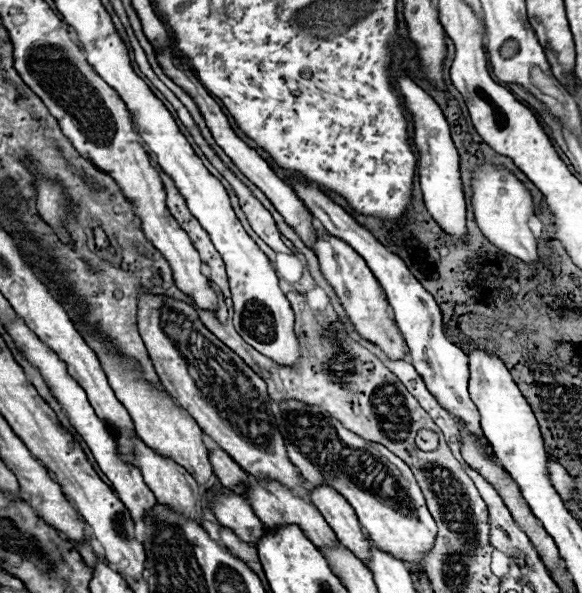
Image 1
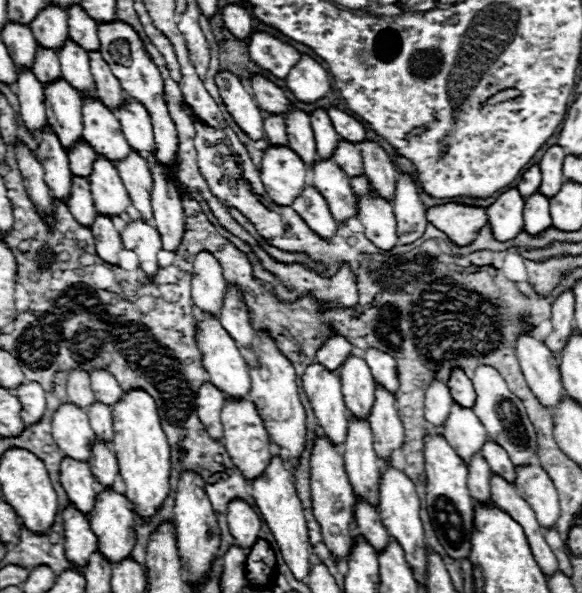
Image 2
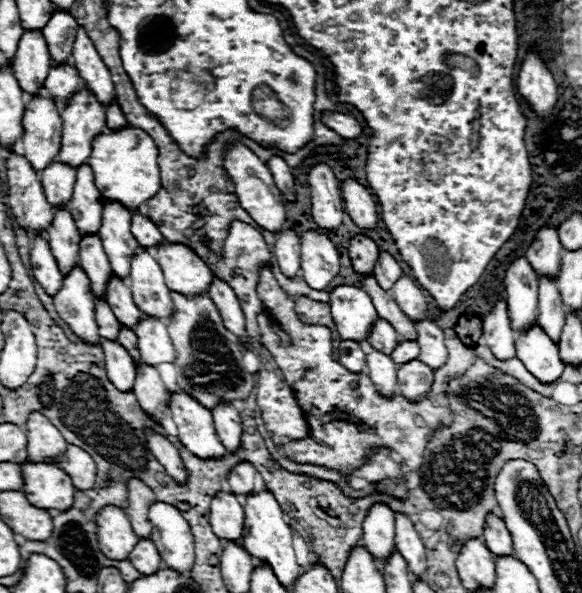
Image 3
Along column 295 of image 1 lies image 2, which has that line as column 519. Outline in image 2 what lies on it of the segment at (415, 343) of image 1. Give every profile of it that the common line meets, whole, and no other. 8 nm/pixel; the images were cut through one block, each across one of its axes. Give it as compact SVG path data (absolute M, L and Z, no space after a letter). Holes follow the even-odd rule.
M534 164L534 166L530 166L530 168L522 174L522 178L520 178L520 182L518 182L518 190L520 190L520 194L522 194L524 198L528 198L528 196L534 194L538 188L540 188L540 166Z

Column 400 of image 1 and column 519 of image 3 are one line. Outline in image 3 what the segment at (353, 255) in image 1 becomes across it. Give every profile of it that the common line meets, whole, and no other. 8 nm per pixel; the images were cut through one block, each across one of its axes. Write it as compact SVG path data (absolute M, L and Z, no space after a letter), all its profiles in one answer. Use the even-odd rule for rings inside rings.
M538 324L516 336L516 356L542 384L556 382L564 372L564 364L558 356L558 346L548 340Z

